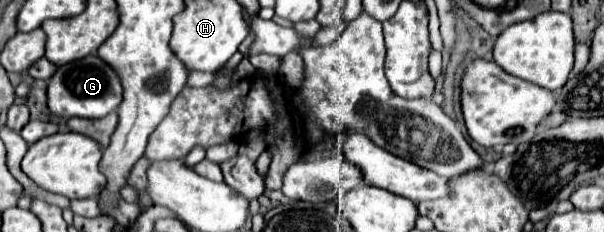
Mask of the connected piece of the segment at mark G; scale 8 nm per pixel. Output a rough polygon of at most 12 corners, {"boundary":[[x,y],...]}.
{"boundary":[[97,56],[59,66],[47,106],[61,118],[103,118],[121,82]]}

